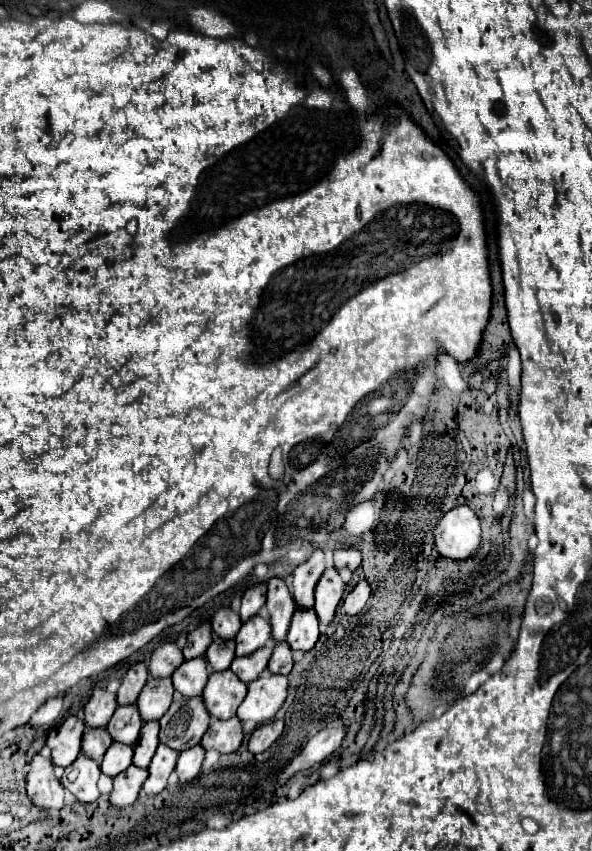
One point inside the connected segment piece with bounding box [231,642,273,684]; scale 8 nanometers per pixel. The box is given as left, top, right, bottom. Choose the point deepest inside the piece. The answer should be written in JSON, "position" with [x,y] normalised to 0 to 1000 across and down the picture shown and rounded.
{"position":[421,784]}

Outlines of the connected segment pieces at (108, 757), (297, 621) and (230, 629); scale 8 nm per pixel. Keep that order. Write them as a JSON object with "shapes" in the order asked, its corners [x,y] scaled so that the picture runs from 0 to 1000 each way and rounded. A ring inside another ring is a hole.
{"shapes":[[[[191,872],[171,893],[171,907],[181,912],[198,912],[221,900],[225,877]]],[[[515,714],[515,719],[498,719],[485,745],[488,759],[495,764],[522,764],[532,759],[535,750],[539,750],[539,729],[529,714]]],[[[373,712],[363,717],[356,726],[356,736],[360,743],[373,750],[397,750],[397,745],[407,738],[407,726],[397,717],[390,717],[390,712]]]]}

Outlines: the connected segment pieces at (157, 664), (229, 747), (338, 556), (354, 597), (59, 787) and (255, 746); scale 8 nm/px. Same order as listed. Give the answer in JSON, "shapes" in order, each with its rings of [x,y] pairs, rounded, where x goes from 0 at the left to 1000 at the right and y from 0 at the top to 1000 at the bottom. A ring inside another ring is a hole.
{"shapes":[[[[279,754],[275,759],[262,761],[252,778],[252,790],[258,797],[282,797],[296,790],[296,785],[309,778],[309,766],[296,754]]],[[[400,841],[387,844],[387,846],[367,846],[353,853],[353,858],[346,860],[340,877],[343,879],[363,879],[373,886],[390,886],[397,884],[410,872],[410,851],[407,846],[400,846]]],[[[573,644],[573,646],[566,646],[563,656],[566,656],[566,667],[569,670],[590,667],[596,672],[610,663],[610,651],[600,644]]],[[[610,682],[610,684],[583,700],[583,705],[579,705],[579,717],[583,717],[590,724],[606,722],[606,719],[617,714],[623,700],[627,700],[627,691],[623,691],[623,686],[620,686],[617,682]]],[[[59,886],[46,910],[46,933],[66,949],[106,949],[106,921],[90,910],[90,895]]],[[[465,846],[454,851],[441,851],[421,867],[421,884],[438,886],[448,884],[478,860],[478,846]]]]}

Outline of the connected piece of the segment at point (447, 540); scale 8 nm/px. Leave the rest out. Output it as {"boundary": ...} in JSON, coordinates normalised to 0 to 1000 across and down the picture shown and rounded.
{"boundary":[[[769,595],[752,602],[735,620],[735,644],[755,656],[789,656],[813,637],[809,609],[792,595]]]}

